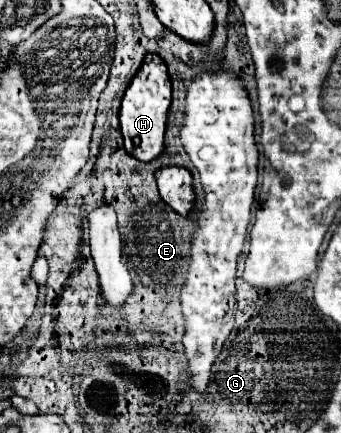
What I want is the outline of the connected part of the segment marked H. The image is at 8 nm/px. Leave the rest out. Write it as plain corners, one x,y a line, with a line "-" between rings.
146,53
144,63
130,81
120,107
120,129
124,135
124,147
132,157
140,161
152,161
164,151
164,131
170,103
172,95
166,63
162,61
160,55

